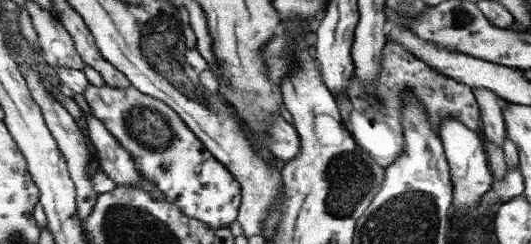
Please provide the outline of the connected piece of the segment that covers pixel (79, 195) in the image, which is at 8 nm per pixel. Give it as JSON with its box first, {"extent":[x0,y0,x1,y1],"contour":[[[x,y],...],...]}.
{"extent":[21,66,98,225],"contour":[[[22,66],[21,74],[26,82],[26,87],[28,88],[30,97],[34,100],[34,103],[36,103],[36,106],[38,106],[42,113],[45,126],[48,128],[50,135],[54,138],[57,148],[64,156],[68,175],[74,182],[76,215],[80,220],[80,225],[82,225],[85,217],[88,217],[91,205],[95,202],[98,195],[98,193],[92,189],[90,178],[88,178],[88,173],[86,172],[86,167],[88,167],[88,163],[90,163],[90,159],[92,159],[92,157],[90,156],[90,152],[88,152],[88,147],[86,147],[85,134],[76,125],[74,118],[68,114],[68,111],[49,96],[45,85],[39,78],[38,71],[34,71],[28,66]]]}

